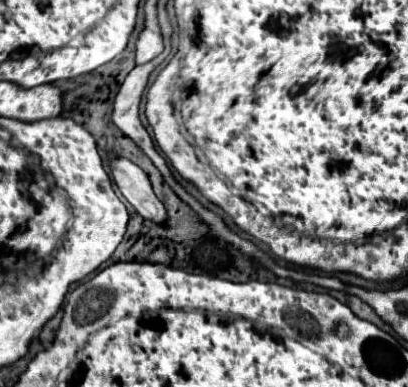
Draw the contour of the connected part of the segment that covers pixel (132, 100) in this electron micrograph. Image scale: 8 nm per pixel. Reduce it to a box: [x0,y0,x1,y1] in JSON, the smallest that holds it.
[111,51,179,185]

